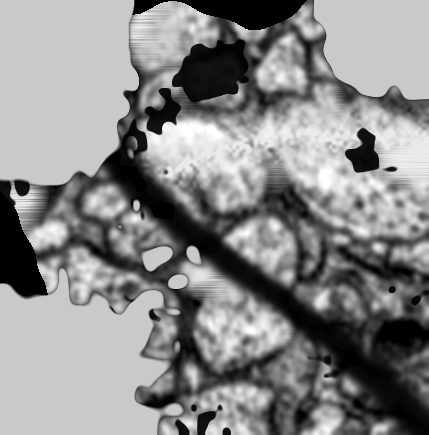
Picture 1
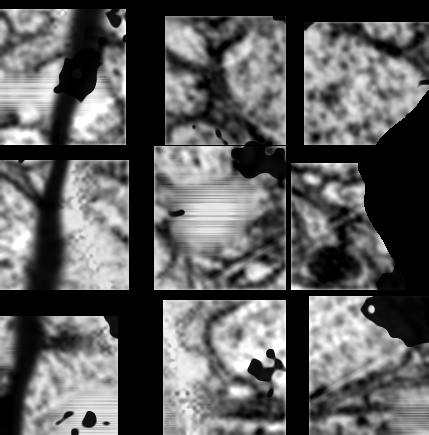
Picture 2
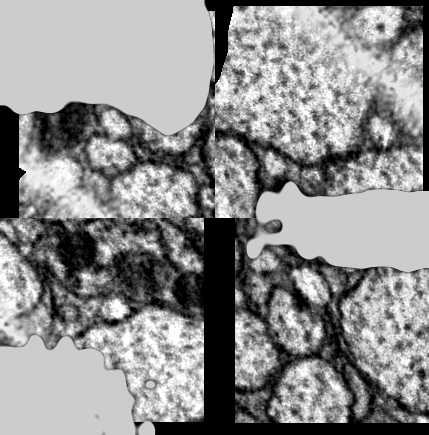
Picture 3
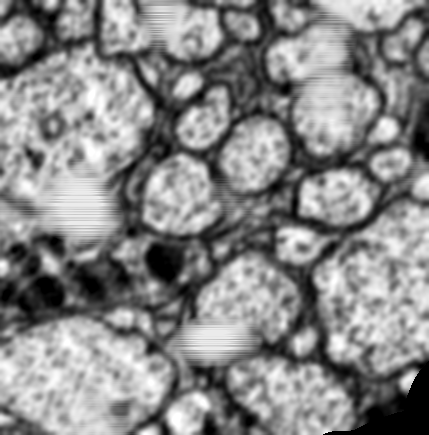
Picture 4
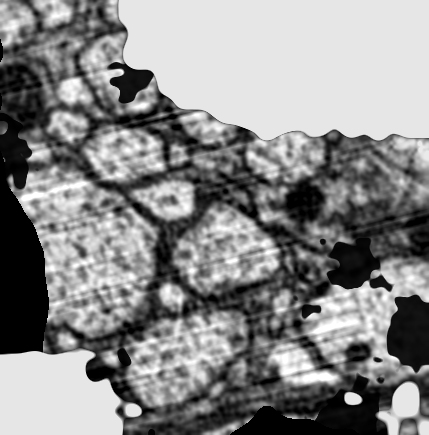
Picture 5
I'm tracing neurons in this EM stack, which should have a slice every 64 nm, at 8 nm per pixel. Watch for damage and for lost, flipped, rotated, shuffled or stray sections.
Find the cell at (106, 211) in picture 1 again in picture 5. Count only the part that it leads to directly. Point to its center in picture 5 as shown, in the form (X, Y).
(71, 128)

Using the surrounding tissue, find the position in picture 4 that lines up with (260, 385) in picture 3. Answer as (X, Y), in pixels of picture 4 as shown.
(231, 188)

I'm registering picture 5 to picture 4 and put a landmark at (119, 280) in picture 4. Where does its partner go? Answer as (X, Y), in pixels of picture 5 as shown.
(353, 223)

